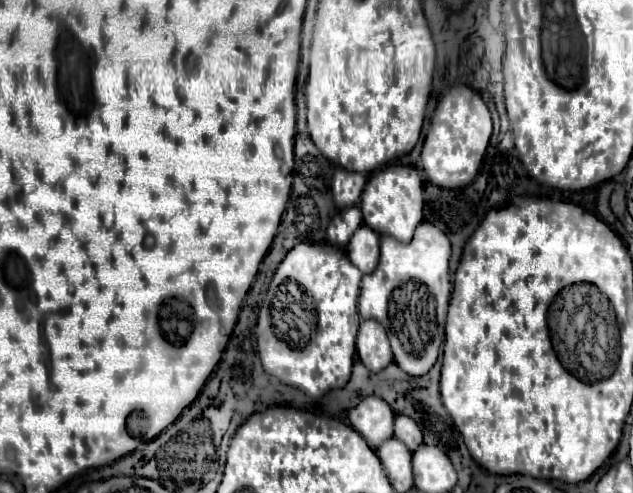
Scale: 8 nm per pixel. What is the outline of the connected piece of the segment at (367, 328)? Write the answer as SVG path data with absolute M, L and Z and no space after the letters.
M374 320L360 322L356 350L364 366L372 372L380 372L392 362L392 350L390 350L386 330L382 330L382 324Z

